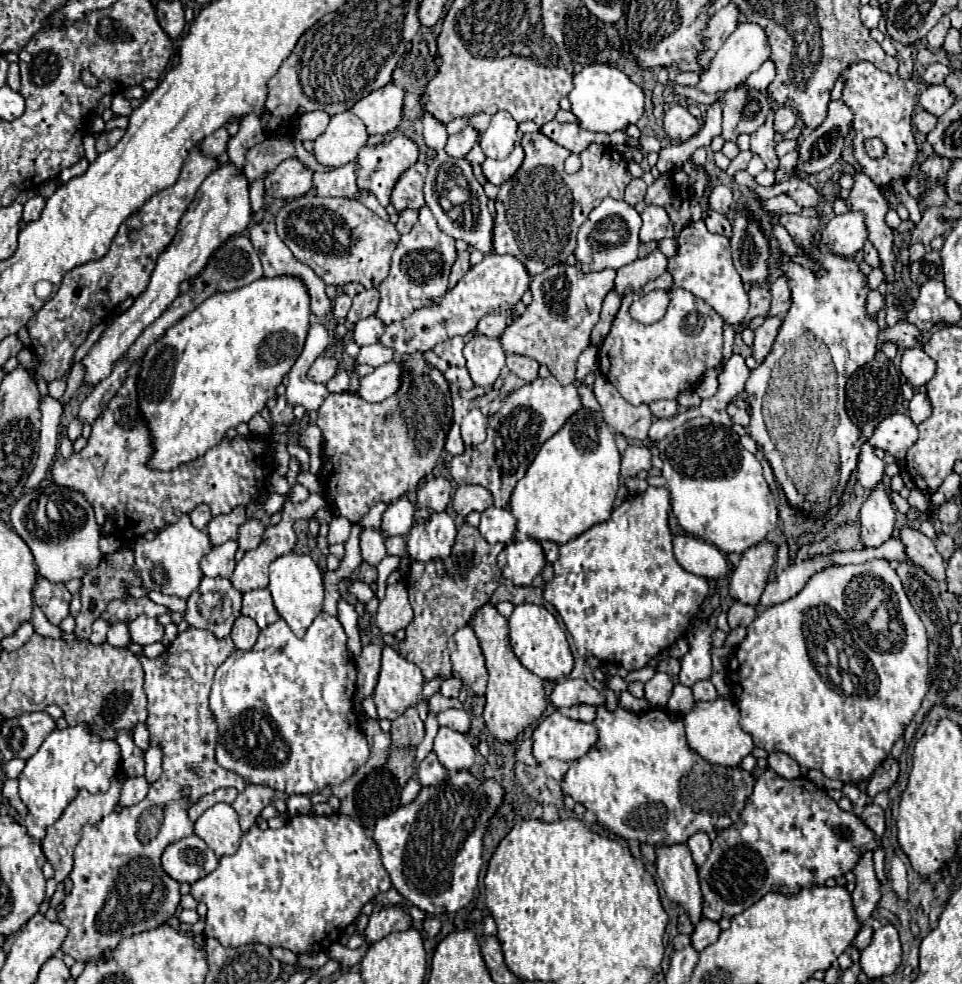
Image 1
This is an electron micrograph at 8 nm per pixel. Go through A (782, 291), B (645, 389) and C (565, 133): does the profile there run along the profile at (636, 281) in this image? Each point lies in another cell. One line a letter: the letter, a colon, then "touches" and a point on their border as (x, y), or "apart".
A: apart
B: touches (652, 279)
C: apart

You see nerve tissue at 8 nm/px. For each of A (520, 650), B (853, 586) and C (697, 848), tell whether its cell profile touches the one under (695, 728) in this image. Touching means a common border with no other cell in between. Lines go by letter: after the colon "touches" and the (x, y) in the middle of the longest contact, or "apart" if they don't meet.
A: apart
B: touches (740, 724)
C: apart

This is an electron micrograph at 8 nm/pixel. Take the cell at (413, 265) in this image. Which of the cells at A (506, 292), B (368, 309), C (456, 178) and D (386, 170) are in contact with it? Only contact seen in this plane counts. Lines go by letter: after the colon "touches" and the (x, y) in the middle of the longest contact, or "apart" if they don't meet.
A: touches (419, 307)
B: touches (379, 300)
C: touches (438, 224)
D: apart

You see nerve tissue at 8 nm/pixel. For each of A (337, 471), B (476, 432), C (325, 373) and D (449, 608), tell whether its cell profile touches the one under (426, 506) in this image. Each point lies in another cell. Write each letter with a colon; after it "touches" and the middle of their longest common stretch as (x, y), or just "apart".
A: touches (422, 480)
B: apart
C: apart
D: apart

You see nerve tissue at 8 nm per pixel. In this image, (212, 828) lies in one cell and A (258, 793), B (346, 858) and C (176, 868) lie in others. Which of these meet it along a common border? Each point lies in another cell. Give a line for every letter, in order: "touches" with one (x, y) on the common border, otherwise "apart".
A: touches (237, 818)
B: touches (235, 851)
C: touches (206, 844)

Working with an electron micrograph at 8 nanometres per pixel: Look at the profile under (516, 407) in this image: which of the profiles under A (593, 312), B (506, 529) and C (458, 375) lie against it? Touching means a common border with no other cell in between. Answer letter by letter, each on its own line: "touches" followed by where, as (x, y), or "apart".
A: touches (560, 382)
B: touches (499, 507)
C: apart

